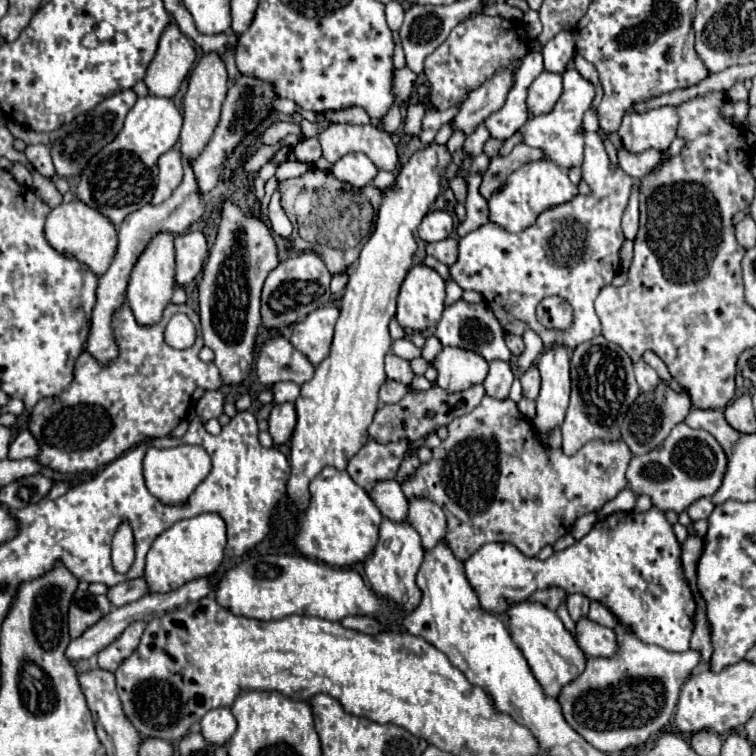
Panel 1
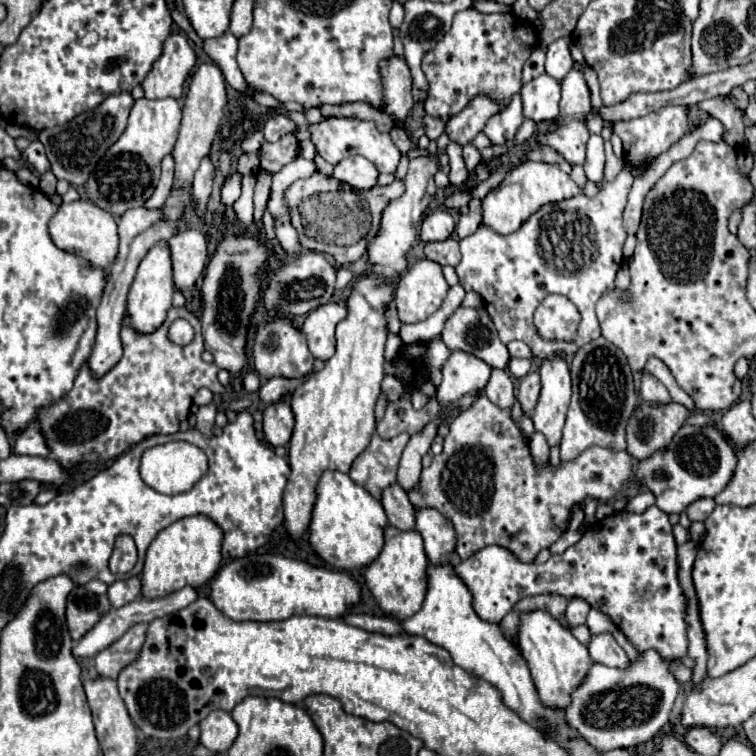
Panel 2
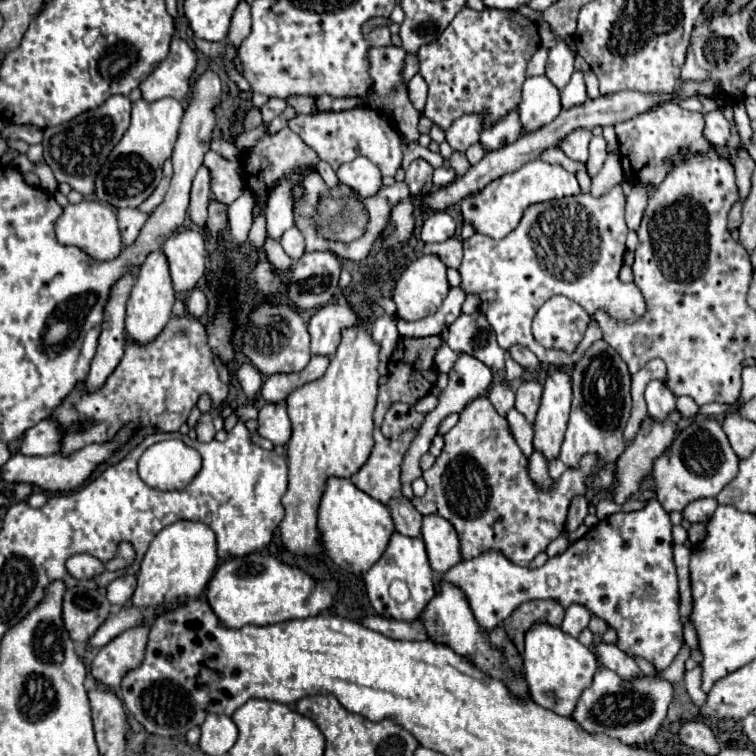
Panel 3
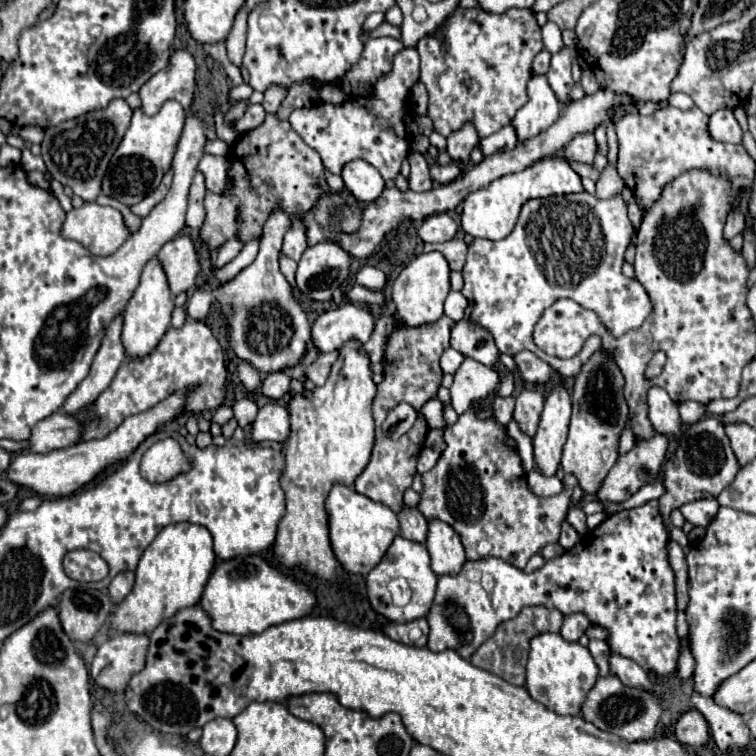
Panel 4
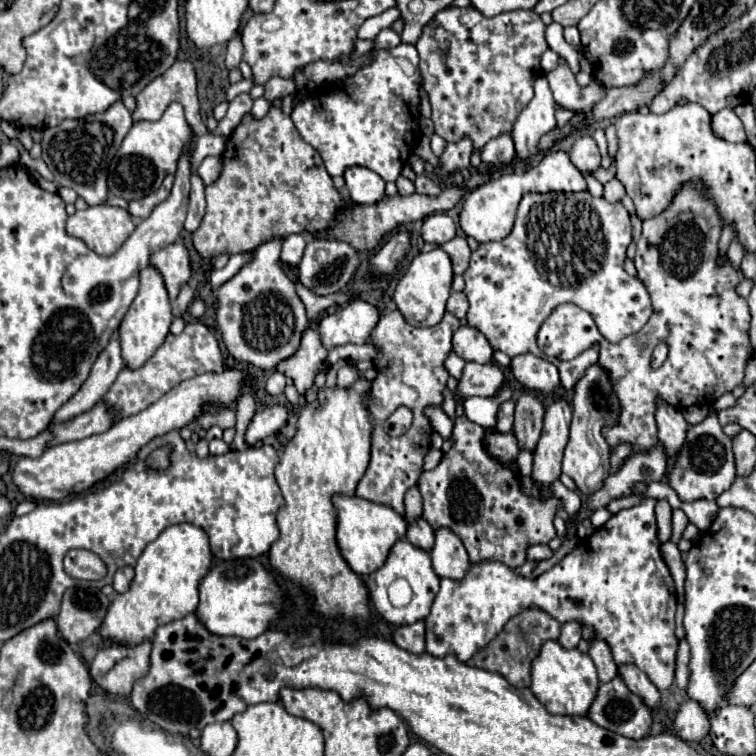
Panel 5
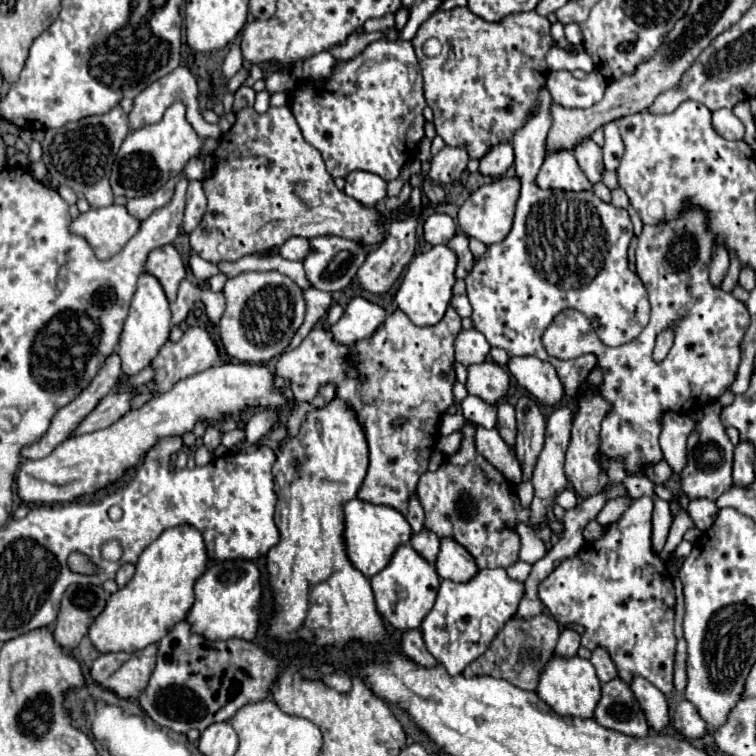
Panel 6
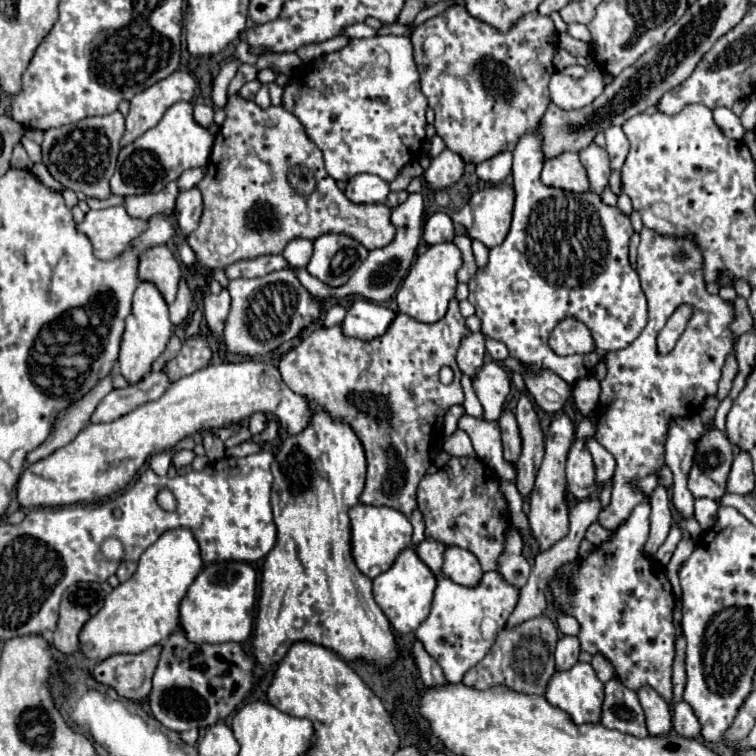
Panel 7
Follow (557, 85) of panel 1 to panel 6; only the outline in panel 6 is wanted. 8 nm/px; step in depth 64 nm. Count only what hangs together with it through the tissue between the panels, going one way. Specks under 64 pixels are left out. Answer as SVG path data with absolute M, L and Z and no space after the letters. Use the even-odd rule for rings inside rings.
M542 90L540 112L532 116L524 124L524 128L516 132L512 140L514 154L516 154L516 160L514 160L516 178L522 184L520 198L516 204L514 226L502 242L488 246L488 252L484 254L484 258L474 264L472 272L466 276L466 290L468 290L468 300L472 304L474 328L486 336L490 346L504 348L508 356L536 356L544 362L550 362L564 384L565 394L574 397L580 382L584 380L582 368L578 368L574 360L552 358L542 346L542 336L546 328L552 324L552 320L562 310L576 308L592 322L604 346L622 346L622 344L632 342L644 330L650 318L650 304L648 304L646 288L642 286L640 278L628 268L626 252L634 236L628 212L602 202L592 190L564 192L564 190L542 190L540 186L536 186L536 174L546 158L544 144L546 144L546 134L550 128L550 112L548 112L550 104L552 100L550 100L548 90ZM576 274L580 276L578 284L564 284L566 276L576 276Z

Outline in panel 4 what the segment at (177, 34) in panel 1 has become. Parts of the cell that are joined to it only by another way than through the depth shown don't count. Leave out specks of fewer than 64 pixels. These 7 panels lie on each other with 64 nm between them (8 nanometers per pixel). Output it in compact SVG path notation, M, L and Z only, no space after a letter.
M176 50L168 68L160 70L156 76L152 76L152 80L148 80L148 84L144 84L144 88L140 88L142 112L146 116L154 116L166 100L176 100L188 114L192 114L196 88L194 76L196 64L192 54L186 50Z

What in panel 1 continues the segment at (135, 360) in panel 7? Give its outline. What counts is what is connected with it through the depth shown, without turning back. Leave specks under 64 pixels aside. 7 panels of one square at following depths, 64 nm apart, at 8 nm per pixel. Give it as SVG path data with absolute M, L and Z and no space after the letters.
M156 234L132 270L128 290L126 290L126 300L136 316L136 322L142 326L158 324L162 320L164 308L172 300L172 292L176 284L174 282L174 244L172 240L174 240L172 234Z

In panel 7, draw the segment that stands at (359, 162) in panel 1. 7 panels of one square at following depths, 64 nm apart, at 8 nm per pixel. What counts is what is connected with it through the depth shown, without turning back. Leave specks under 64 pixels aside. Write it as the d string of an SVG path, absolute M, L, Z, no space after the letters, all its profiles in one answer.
M360 174L348 182L344 194L354 204L372 204L372 202L384 202L388 192L390 188L380 176Z

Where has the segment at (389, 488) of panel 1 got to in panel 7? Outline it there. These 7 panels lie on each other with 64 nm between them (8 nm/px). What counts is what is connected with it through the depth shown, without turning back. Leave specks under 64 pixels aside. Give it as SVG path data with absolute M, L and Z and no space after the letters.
M424 540L420 546L418 546L418 556L420 560L432 570L432 574L436 578L444 578L444 572L442 572L442 564L444 564L444 552L446 552L446 546L436 542L436 540Z

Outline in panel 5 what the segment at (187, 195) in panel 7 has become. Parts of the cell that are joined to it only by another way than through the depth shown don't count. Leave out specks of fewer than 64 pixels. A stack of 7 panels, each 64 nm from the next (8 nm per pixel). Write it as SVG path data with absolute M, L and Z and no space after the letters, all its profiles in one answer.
M192 174L192 190L190 190L190 204L188 204L188 216L184 222L184 228L188 232L194 232L202 218L204 218L204 210L206 210L206 198L204 198L204 182L200 180L200 176Z

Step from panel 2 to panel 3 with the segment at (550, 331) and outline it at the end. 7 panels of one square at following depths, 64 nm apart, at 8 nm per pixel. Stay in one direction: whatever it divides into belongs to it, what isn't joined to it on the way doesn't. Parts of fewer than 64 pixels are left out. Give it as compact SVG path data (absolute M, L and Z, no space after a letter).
M554 296L538 310L532 332L540 346L570 354L580 344L588 322L590 316L580 304L566 296Z

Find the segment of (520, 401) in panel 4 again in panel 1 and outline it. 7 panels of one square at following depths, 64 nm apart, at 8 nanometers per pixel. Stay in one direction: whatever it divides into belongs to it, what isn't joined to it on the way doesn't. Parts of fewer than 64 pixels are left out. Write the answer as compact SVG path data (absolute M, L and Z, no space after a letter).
M532 366L528 372L524 372L520 376L520 382L522 382L522 396L526 396L530 400L536 400L538 392L540 392L540 374L538 374L538 368Z

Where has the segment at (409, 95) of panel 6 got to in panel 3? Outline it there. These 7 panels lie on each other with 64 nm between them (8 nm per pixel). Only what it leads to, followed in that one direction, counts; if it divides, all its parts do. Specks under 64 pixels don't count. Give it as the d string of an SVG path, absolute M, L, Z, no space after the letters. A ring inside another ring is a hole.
M406 54L404 58L404 66L402 66L402 82L408 84L412 80L412 76L420 70L420 64L418 64L418 56L416 54ZM352 108L352 110L316 110L314 114L296 114L288 120L292 132L296 132L316 154L320 160L328 162L334 170L338 170L344 162L354 160L356 156L364 156L374 162L382 176L394 176L402 162L402 136L394 128L392 118L384 110L372 108Z

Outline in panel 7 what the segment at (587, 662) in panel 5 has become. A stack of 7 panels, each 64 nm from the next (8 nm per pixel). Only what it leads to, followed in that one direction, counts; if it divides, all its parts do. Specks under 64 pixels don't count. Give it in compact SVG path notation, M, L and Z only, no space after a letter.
M576 662L566 672L554 672L548 682L546 700L564 710L576 726L598 724L602 720L604 684L590 664Z

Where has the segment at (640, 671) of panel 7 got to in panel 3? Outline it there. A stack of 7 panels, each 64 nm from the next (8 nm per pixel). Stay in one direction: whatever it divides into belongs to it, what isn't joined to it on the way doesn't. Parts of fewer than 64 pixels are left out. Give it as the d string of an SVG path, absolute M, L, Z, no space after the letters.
M658 500L648 502L644 508L634 512L616 512L602 522L598 522L592 532L584 538L576 540L564 554L548 558L542 568L530 570L512 564L500 552L488 550L472 560L462 560L446 574L442 574L442 582L452 584L462 590L466 596L470 610L484 632L494 630L502 620L506 620L520 604L532 600L556 600L564 608L572 604L582 604L590 610L590 614L602 618L610 628L616 630L618 640L616 646L628 656L638 656L654 664L656 670L666 670L676 654L682 648L682 624L678 614L678 580L676 568L672 564L672 524L668 514L660 508Z

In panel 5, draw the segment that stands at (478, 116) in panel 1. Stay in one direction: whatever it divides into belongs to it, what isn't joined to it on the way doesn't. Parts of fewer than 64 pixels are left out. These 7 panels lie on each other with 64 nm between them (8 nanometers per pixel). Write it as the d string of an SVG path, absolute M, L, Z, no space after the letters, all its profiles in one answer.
M460 140L456 144L446 144L446 150L440 156L440 164L436 166L436 176L446 178L470 164L470 154L472 154L472 142L470 140Z

